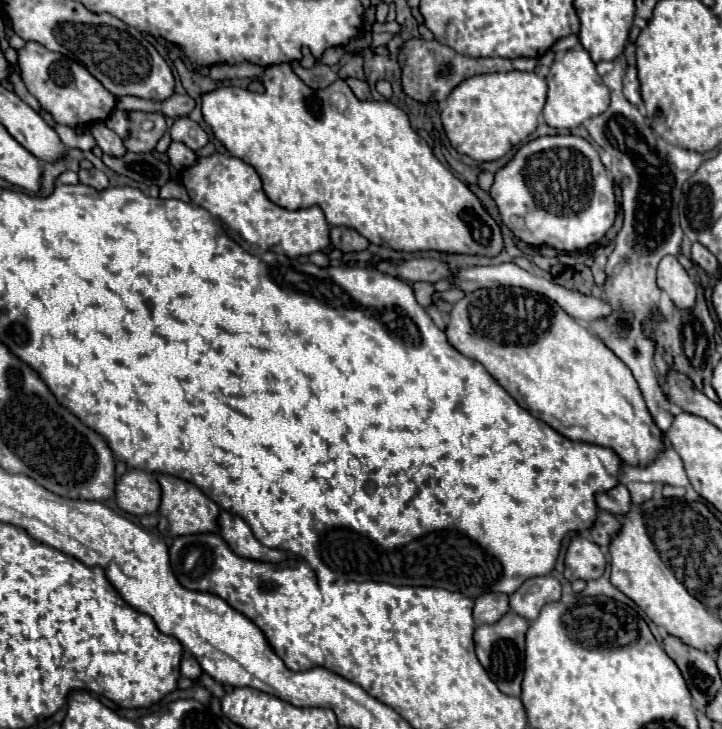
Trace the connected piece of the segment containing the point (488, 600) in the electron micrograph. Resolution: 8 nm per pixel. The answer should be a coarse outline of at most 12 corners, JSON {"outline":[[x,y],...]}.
{"outline":[[486,593],[474,605],[474,621],[496,623],[508,613],[508,595]]}

